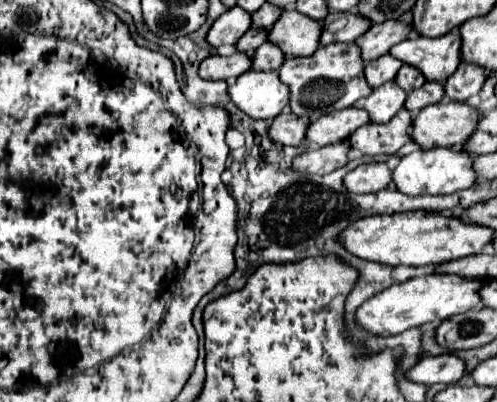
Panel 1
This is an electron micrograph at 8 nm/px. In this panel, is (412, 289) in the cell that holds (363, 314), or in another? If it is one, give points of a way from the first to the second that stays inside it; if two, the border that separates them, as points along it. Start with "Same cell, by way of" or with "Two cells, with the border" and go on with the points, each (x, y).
Same cell, by way of (362, 313)

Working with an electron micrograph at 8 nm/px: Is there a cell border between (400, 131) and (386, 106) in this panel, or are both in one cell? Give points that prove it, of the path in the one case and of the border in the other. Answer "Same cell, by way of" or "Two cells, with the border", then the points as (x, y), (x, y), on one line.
Two cells, with the border (370, 121), (376, 123), (389, 122), (389, 120), (391, 120), (391, 118), (394, 118), (397, 115), (397, 112), (400, 112), (404, 107)

